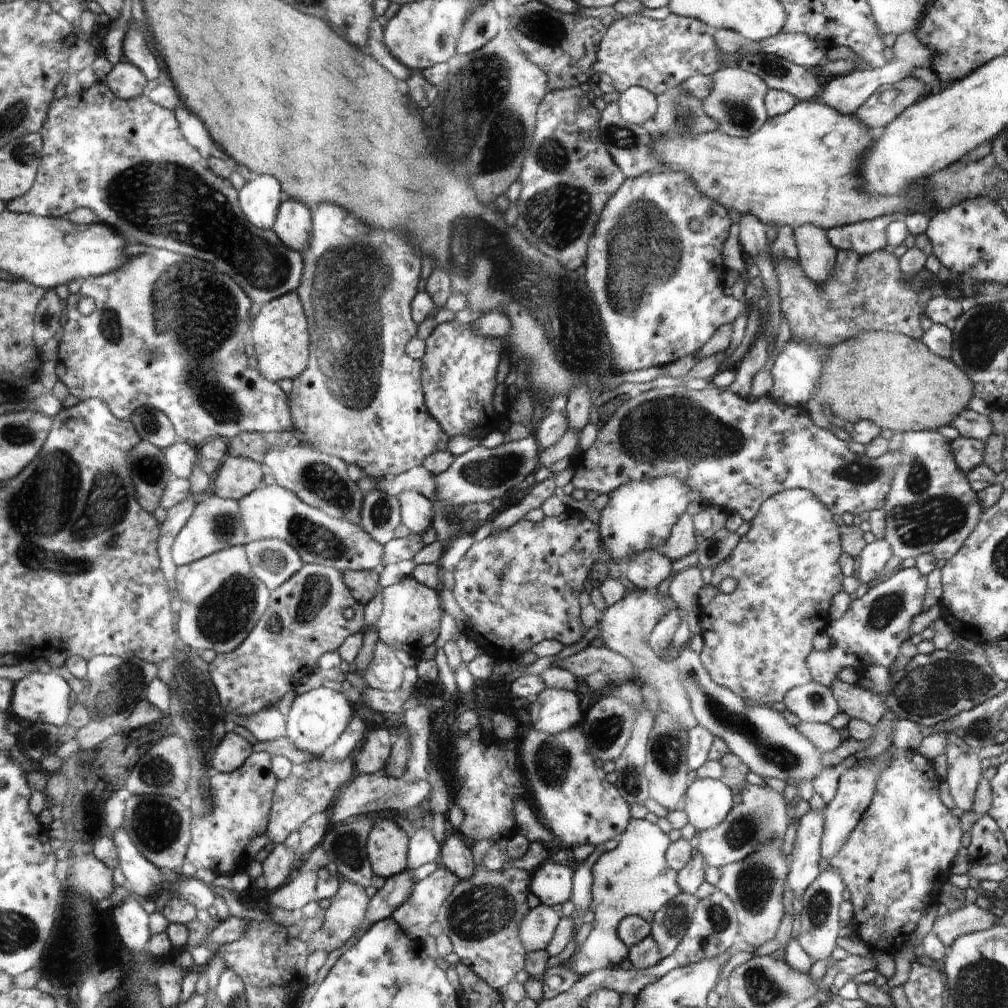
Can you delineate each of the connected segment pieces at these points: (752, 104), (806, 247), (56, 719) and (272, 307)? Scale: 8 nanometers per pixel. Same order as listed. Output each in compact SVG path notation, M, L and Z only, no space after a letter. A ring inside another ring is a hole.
M731 64L710 75L710 84L710 92L700 104L706 116L716 120L718 130L730 136L745 137L752 136L764 126L769 117L763 98L769 87L757 73L746 72L737 64Z
M812 224L793 229L799 254L797 261L804 274L816 284L830 282L838 251L828 242L826 231Z
M54 670L32 672L16 686L14 714L30 722L64 726L70 720L72 686Z
M296 292L280 296L278 300L272 300L270 304L264 304L260 308L258 316L252 322L252 340L260 372L264 376L270 376L270 380L274 382L284 378L294 380L306 368L308 332L306 332L306 318L302 314L302 304Z

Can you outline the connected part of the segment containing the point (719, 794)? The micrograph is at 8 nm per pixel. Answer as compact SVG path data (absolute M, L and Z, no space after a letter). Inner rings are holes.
M696 778L685 793L683 810L698 831L724 823L737 801L737 793L718 779Z

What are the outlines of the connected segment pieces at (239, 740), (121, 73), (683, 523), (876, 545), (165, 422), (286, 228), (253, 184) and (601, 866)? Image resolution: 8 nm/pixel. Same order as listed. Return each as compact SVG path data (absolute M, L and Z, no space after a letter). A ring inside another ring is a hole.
M230 732L226 740L220 744L214 756L214 766L220 772L236 772L246 764L246 758L250 756L252 746L246 742L244 736Z
M119 62L114 66L108 84L114 88L114 92L123 99L134 100L136 96L144 94L144 88L148 84L144 72L132 62Z
M686 512L681 516L680 522L673 528L668 542L661 548L664 555L670 560L678 560L696 552L699 545L700 535L695 532L693 520Z
M876 538L866 543L859 554L857 578L863 583L874 584L877 574L890 560L892 550L886 539Z
M152 408L138 410L134 416L134 424L142 432L144 440L152 442L154 446L158 446L162 450L168 450L170 446L174 446L178 442L172 420L160 410L152 410Z
M286 200L282 204L282 216L278 216L278 224L274 224L274 232L286 240L284 244L290 244L294 250L302 250L308 240L312 222L310 222L310 210L298 202L298 200Z
M256 176L240 190L242 210L246 216L250 216L252 224L258 224L260 228L272 228L280 206L280 194L282 190L276 178Z
M633 818L628 830L620 835L618 841L616 848L605 851L592 867L594 876L589 906L594 913L594 921L591 923L593 927L582 946L577 948L578 952L574 951L568 960L568 966L565 966L580 976L618 967L629 956L629 946L617 933L622 919L638 915L651 920L655 912L682 892L677 880L678 871L670 866L665 857L672 842L668 833L662 831L656 823Z

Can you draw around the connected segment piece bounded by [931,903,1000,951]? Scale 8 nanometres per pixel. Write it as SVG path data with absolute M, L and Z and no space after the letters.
M976 903L967 904L964 908L956 910L954 914L947 913L942 918L934 921L932 931L938 934L938 938L950 950L952 942L962 934L972 934L980 930L992 928L1000 920L992 911L986 911L978 907Z

